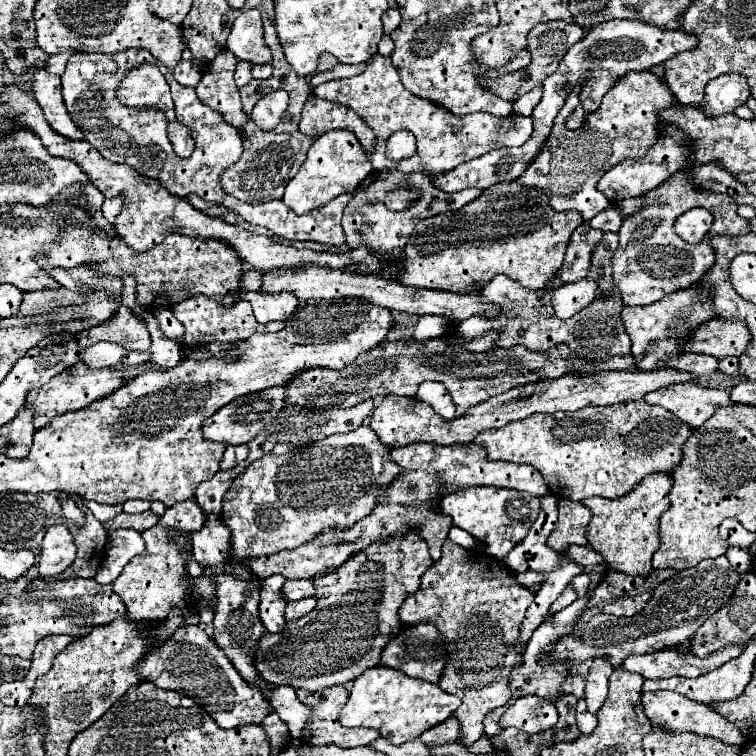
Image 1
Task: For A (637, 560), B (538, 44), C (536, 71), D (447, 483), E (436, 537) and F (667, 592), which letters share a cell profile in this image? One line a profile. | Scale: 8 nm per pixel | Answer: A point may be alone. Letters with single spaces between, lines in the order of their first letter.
A
B C
D E
F

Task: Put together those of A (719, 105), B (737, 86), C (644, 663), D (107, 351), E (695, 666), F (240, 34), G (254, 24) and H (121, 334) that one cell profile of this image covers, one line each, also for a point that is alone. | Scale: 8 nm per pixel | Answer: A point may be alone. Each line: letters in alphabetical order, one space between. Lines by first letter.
A B
C E
D
F G
H

